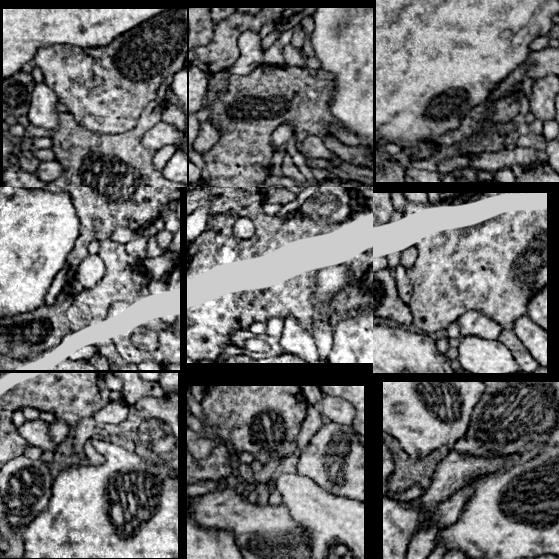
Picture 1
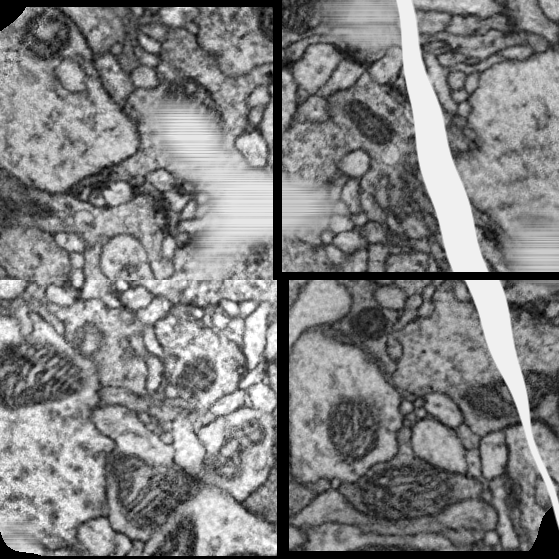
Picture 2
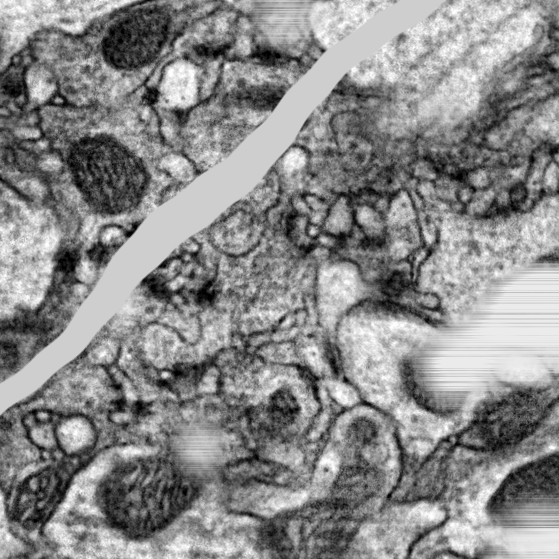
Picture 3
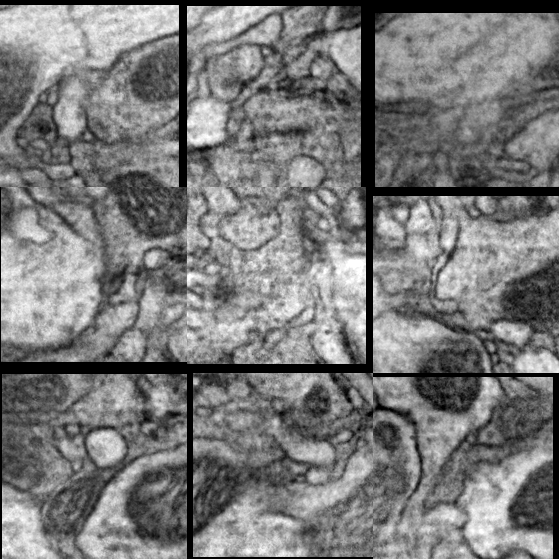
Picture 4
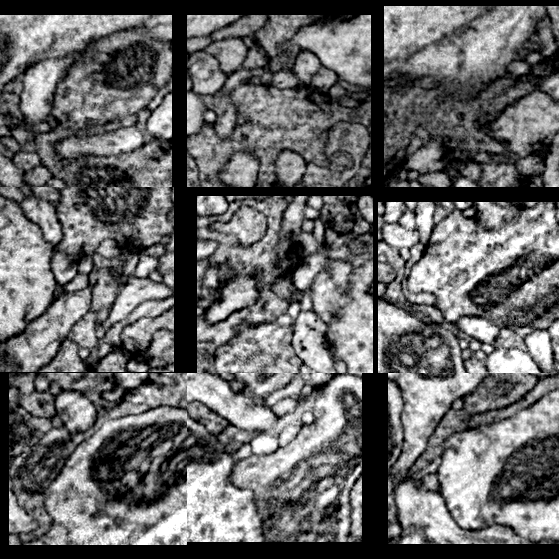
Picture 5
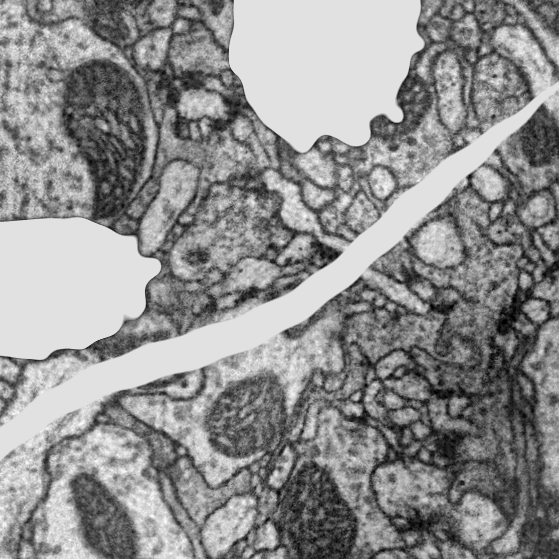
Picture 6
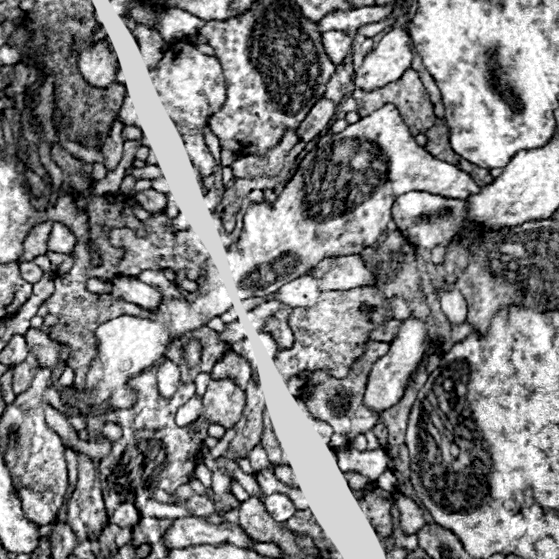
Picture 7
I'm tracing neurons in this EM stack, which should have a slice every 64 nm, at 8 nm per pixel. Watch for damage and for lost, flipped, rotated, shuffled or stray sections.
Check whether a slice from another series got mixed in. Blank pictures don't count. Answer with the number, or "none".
none

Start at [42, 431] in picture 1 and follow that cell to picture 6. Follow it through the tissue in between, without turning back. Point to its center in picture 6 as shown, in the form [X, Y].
[163, 10]

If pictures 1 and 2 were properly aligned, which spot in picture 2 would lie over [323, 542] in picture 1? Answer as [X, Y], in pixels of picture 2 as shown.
[182, 504]

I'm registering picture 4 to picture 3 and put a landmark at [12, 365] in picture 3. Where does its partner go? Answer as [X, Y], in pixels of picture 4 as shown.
[58, 397]

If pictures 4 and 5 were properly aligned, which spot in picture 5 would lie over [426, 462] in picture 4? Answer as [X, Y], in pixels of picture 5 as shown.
[409, 431]

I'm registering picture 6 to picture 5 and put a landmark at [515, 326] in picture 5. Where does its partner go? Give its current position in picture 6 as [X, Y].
[283, 511]

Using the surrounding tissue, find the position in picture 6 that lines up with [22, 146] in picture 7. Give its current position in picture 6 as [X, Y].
[550, 436]

